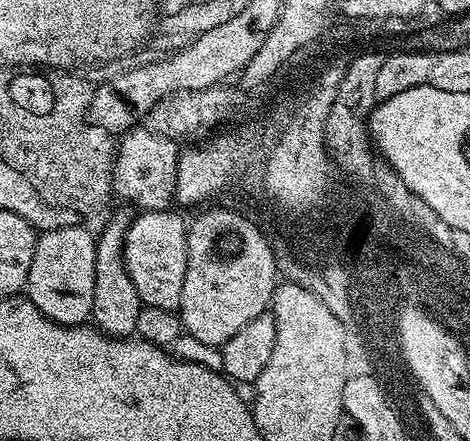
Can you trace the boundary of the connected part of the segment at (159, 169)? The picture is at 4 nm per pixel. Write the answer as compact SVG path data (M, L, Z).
M134 127L120 138L125 147L121 151L121 169L125 169L125 177L117 177L117 189L125 193L125 203L137 204L141 211L150 209L168 209L174 204L177 192L177 174L173 171L173 146L178 142L163 134L156 134L146 127Z

